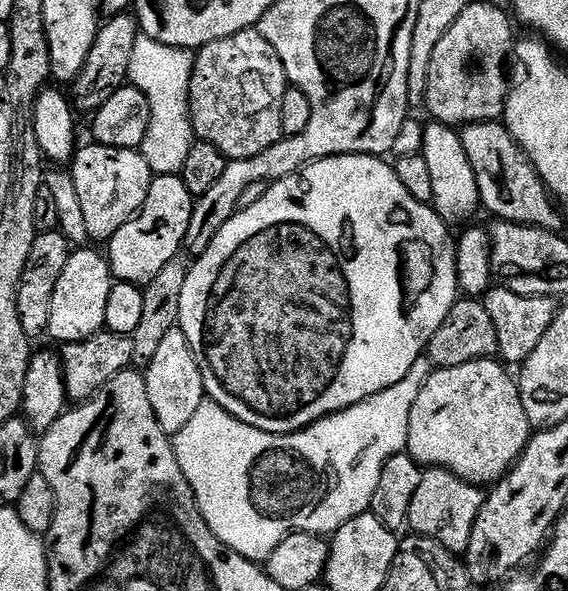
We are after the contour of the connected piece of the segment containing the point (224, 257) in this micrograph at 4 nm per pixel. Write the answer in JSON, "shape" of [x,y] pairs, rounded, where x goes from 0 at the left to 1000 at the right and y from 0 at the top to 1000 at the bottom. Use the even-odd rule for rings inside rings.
{"shape":[[[613,262],[607,266],[567,266],[563,272],[551,272],[546,279],[535,279],[526,291],[509,296],[502,303],[472,311],[461,321],[463,328],[451,337],[444,347],[430,345],[407,369],[393,379],[389,391],[382,391],[382,398],[375,404],[375,411],[368,411],[368,418],[359,428],[349,430],[342,437],[343,450],[338,447],[329,459],[329,470],[319,486],[319,506],[315,508],[315,526],[312,531],[313,555],[322,558],[326,574],[340,601],[347,621],[357,636],[357,663],[366,673],[371,672],[382,684],[393,690],[391,697],[403,706],[414,706],[428,719],[437,719],[447,726],[458,726],[463,733],[479,733],[493,736],[498,733],[521,733],[532,726],[542,726],[555,712],[562,712],[567,706],[579,706],[588,699],[607,695],[614,689],[621,689],[629,682],[636,682],[643,673],[664,668],[671,662],[678,662],[685,655],[692,655],[699,648],[706,648],[706,641],[713,641],[713,635],[720,635],[720,628],[727,621],[727,614],[734,614],[754,596],[755,585],[766,574],[766,563],[776,553],[776,547],[787,543],[787,536],[794,530],[801,511],[810,508],[808,474],[805,472],[805,459],[801,457],[801,415],[798,401],[792,401],[789,382],[780,379],[776,369],[766,360],[764,352],[752,350],[745,360],[745,374],[724,374],[724,360],[717,355],[720,349],[720,335],[713,316],[702,303],[701,291],[694,284],[688,286],[667,269],[651,269]]]}

